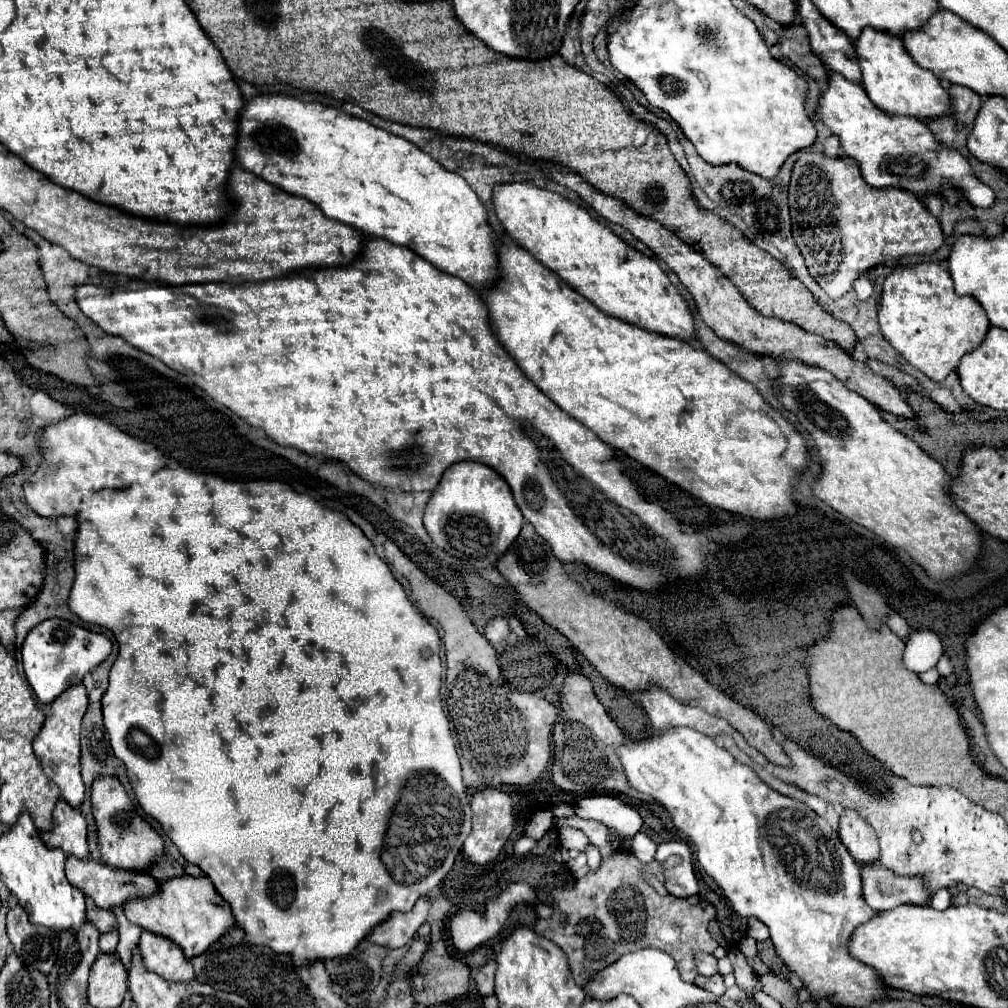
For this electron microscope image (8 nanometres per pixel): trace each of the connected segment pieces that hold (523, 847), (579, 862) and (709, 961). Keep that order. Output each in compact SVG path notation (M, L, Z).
M522 836L522 838L518 838L516 844L514 844L514 854L516 854L516 856L524 856L524 854L528 854L534 846L536 846L536 840L532 840L532 838L528 838L528 836Z
M580 853L575 859L570 859L567 865L571 874L575 878L580 878L589 871L589 865L585 853Z
M696 952L694 954L694 960L696 960L696 970L702 974L702 976L712 976L716 974L716 958L712 954L706 954L706 952Z

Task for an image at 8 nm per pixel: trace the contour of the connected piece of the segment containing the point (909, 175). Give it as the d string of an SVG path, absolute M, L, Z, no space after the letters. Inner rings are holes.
M830 74L828 88L820 98L818 116L838 136L844 152L858 162L862 178L872 188L900 188L918 198L926 198L932 192L940 196L944 192L942 182L946 180L976 208L990 208L996 200L994 192L974 176L968 160L958 150L950 150L938 142L926 122L910 116L892 118L884 114L870 102L860 84L842 78L842 74Z

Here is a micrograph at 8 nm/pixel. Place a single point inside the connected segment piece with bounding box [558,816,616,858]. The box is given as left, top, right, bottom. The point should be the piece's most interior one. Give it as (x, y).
(598, 833)

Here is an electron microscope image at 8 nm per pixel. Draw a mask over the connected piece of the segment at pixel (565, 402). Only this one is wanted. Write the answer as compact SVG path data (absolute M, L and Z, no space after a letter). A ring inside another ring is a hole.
M502 246L500 252L498 252L498 260L500 260L500 270L506 276L494 288L490 288L486 294L482 292L482 298L488 304L488 312L490 312L490 320L492 320L494 332L496 332L498 340L502 342L502 346L508 350L508 354L524 370L524 374L546 396L550 396L552 402L556 402L558 408L562 408L566 414L570 414L572 418L582 422L586 428L590 428L594 434L598 434L598 438L602 438L612 448L622 450L626 456L638 460L646 468L654 470L656 474L660 474L668 482L688 490L692 496L704 500L710 506L718 506L722 510L728 510L728 512L734 512L734 514L742 514L742 516L748 516L748 518L754 518L754 520L780 520L780 518L790 518L790 516L798 514L798 506L794 502L792 490L794 490L794 484L800 480L802 472L810 464L806 438L778 410L774 410L750 382L746 382L744 378L736 376L726 364L722 364L720 360L712 358L706 350L694 348L688 342L680 342L680 340L674 340L674 338L666 338L666 336L636 328L636 326L632 326L628 322L622 322L618 318L610 318L608 314L598 310L592 302L582 298L582 294L578 294L568 284L564 284L562 278L558 278L552 270L544 268L536 258L530 256L530 252L526 252L522 248ZM730 414L740 414L740 422L728 424L728 416Z

